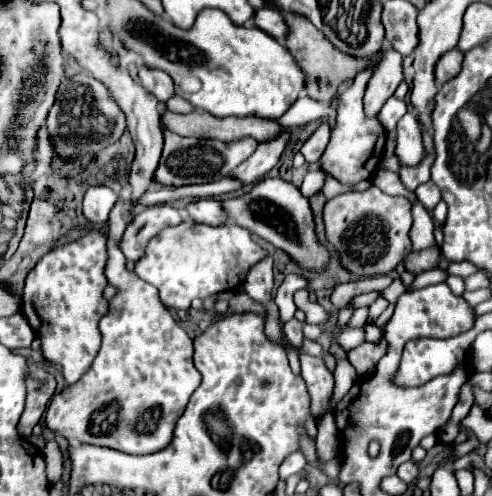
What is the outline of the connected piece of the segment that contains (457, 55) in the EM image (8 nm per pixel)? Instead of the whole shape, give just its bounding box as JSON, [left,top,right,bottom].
[434,48,464,84]

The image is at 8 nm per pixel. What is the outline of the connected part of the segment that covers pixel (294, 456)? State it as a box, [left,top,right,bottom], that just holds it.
[280,452,306,480]

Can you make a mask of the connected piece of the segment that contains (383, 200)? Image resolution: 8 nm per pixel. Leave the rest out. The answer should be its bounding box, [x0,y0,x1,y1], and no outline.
[324,186,412,278]

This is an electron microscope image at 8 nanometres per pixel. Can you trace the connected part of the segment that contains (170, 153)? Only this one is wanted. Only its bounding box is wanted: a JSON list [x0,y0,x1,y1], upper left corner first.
[154,130,258,188]

